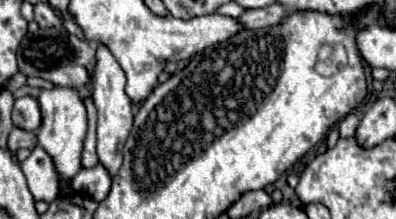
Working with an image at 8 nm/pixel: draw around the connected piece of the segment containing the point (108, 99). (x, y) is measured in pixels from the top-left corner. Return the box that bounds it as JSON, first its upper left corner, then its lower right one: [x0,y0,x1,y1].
[93,43,133,175]

